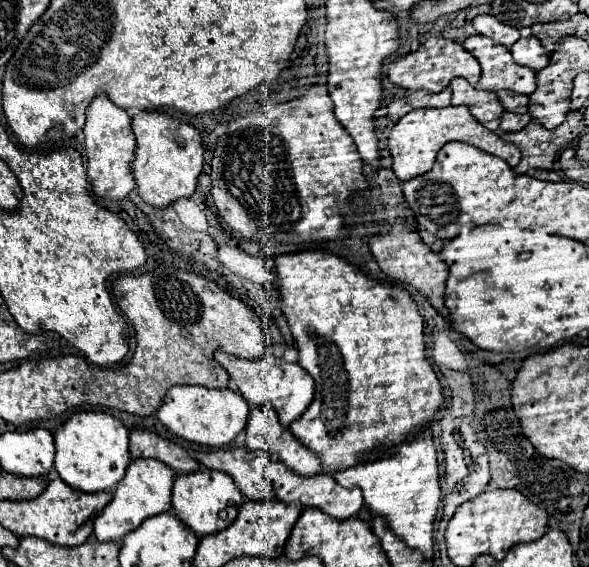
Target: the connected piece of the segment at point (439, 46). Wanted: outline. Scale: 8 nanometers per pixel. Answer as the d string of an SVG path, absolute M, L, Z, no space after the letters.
M430 38L424 46L424 50L416 50L408 56L402 56L400 60L390 64L388 78L394 86L400 86L404 90L420 90L426 88L430 92L442 92L452 78L462 76L466 78L472 86L480 80L480 64L478 60L466 52L458 42L448 40L448 38Z

